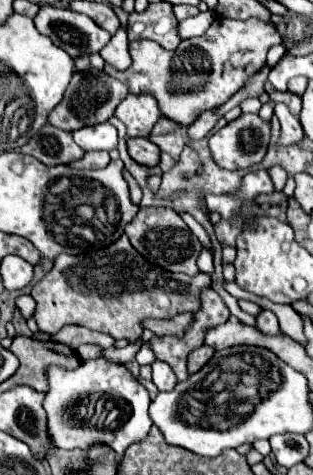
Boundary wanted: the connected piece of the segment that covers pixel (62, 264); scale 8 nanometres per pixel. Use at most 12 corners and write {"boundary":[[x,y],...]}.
{"boundary":[[123,234],[57,256],[33,286],[53,336],[137,342],[143,318],[201,308],[207,274],[147,264]]}

